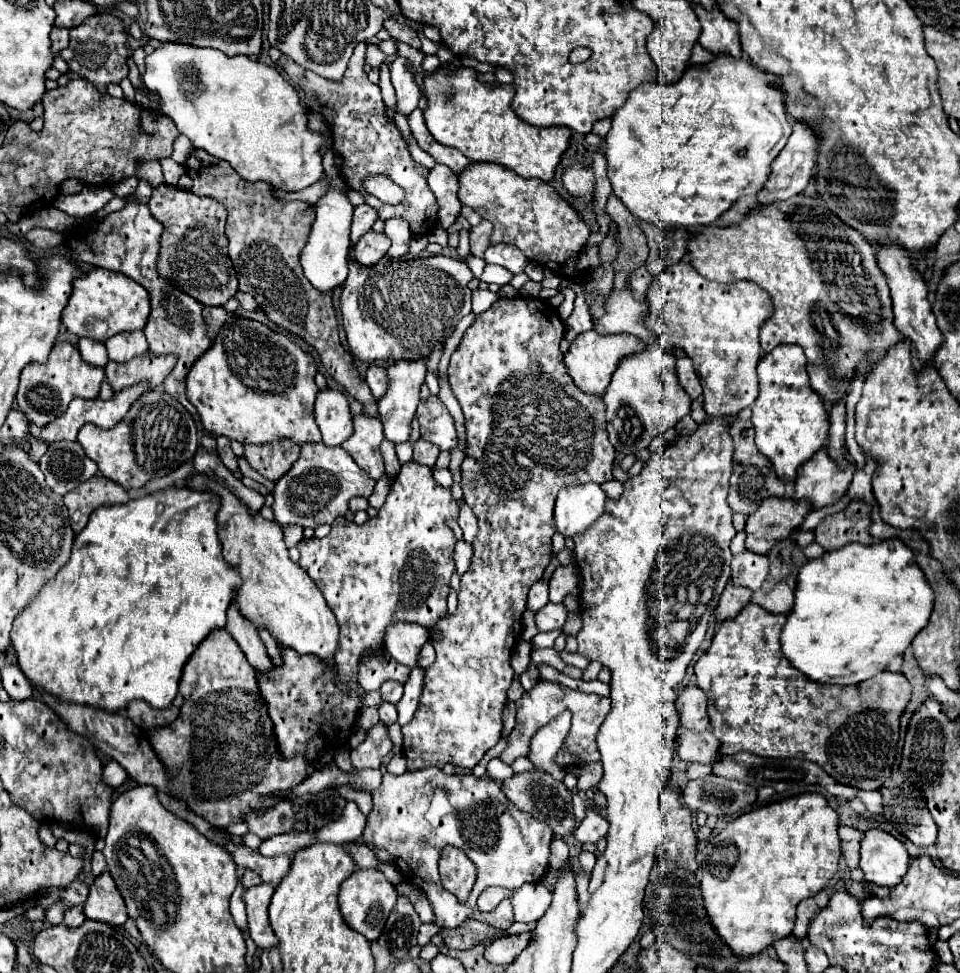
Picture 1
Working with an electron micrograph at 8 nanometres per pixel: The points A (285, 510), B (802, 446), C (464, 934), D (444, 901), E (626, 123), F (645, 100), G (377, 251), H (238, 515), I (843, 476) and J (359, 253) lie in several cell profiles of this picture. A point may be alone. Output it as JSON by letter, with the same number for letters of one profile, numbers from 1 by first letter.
{"A":1,"B":2,"C":3,"D":4,"E":5,"F":5,"G":6,"H":7,"I":8,"J":6}

